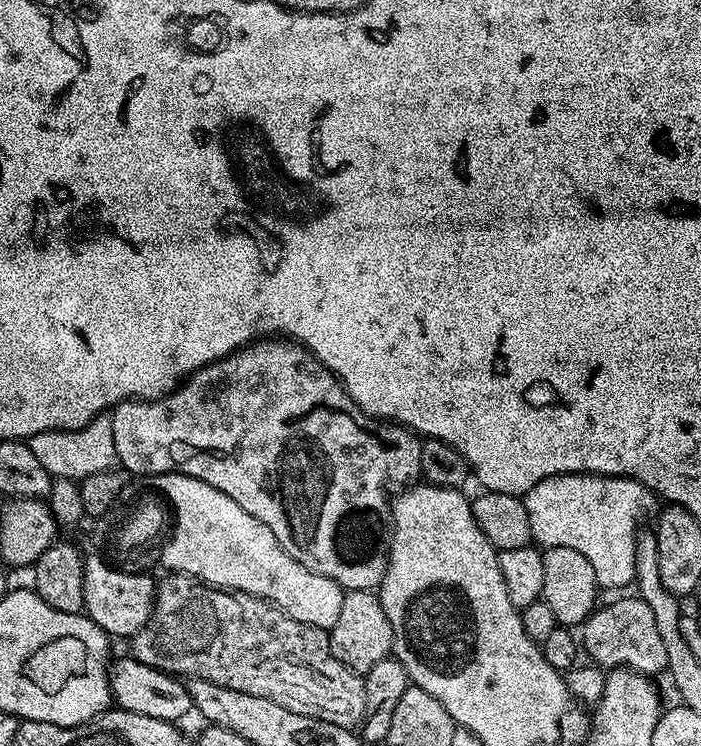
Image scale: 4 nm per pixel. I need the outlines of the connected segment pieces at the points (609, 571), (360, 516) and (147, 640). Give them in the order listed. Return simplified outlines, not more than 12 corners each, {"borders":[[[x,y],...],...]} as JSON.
{"borders":[[[562,472],[522,497],[541,549],[570,546],[601,589],[636,579],[640,519],[627,476]],[[261,338],[111,409],[306,570],[379,589],[421,437]],[[184,572],[139,664],[355,729],[364,681],[328,632]]]}

